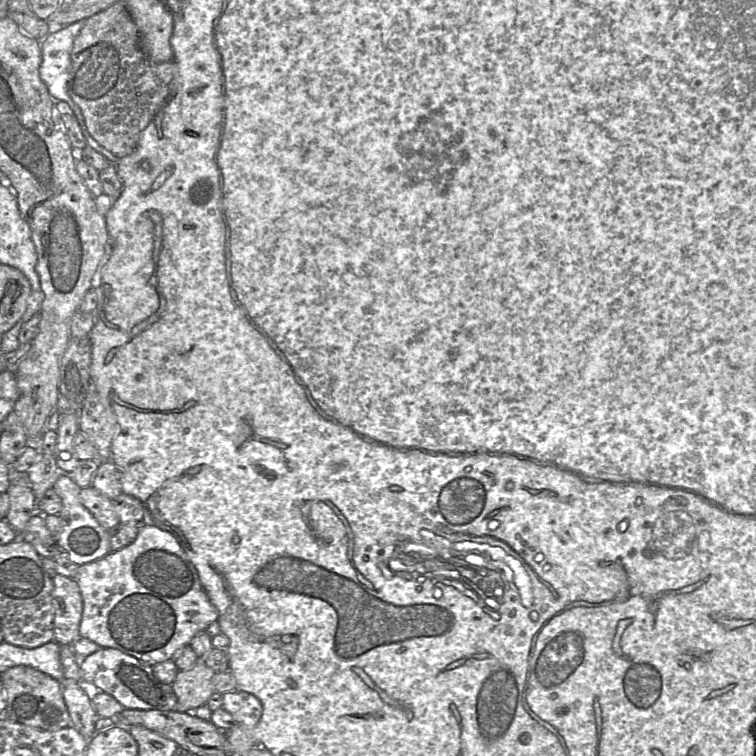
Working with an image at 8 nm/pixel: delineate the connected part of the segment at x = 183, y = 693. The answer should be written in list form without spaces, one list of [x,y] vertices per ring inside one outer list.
[[[203,660],[190,670],[179,671],[172,684],[177,697],[176,711],[193,712],[206,705],[214,694],[212,677],[215,671],[208,667]]]

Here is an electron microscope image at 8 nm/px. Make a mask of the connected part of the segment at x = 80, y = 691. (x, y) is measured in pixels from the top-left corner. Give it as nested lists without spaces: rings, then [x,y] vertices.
[[[63,679],[61,682],[71,726],[86,739],[90,739],[96,733],[95,724],[99,716],[91,697],[85,690],[85,684],[67,679]]]

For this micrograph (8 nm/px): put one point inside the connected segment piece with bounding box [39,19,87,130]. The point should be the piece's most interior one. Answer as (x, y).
(55, 68)

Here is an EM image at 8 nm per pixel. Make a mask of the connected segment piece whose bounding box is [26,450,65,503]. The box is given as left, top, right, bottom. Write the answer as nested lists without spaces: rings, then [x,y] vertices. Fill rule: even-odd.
[[[38,450],[35,462],[26,474],[37,503],[43,498],[47,490],[53,488],[62,474],[65,473],[59,470],[54,455]]]

